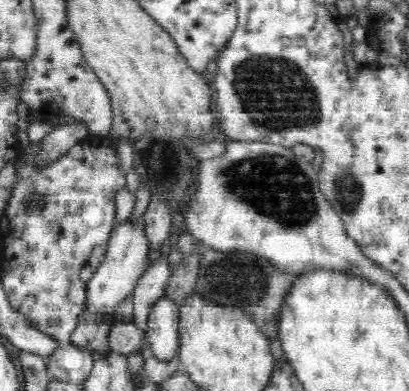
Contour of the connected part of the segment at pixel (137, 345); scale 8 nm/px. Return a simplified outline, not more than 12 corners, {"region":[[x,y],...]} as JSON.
{"region":[[133,322],[113,325],[111,352],[127,357],[150,347]]}

